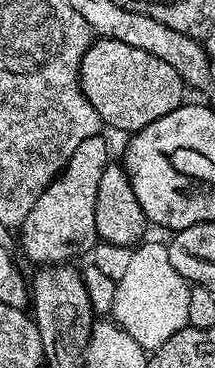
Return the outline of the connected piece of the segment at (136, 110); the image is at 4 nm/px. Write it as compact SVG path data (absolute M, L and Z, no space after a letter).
M108 37L92 40L85 51L79 68L79 86L85 99L93 103L100 122L120 129L124 135L149 127L149 123L169 115L169 111L185 101L181 75L165 59L157 59L157 55L141 51L141 47L129 47L129 43L117 43L117 39Z

